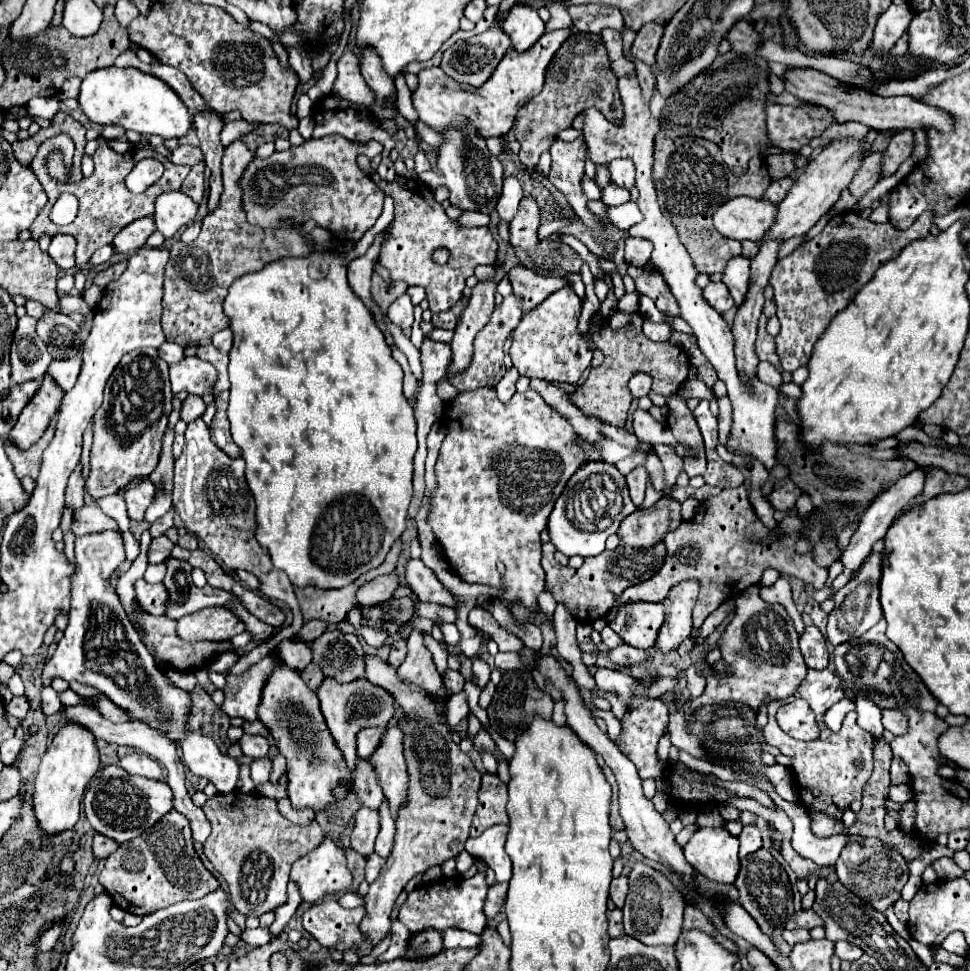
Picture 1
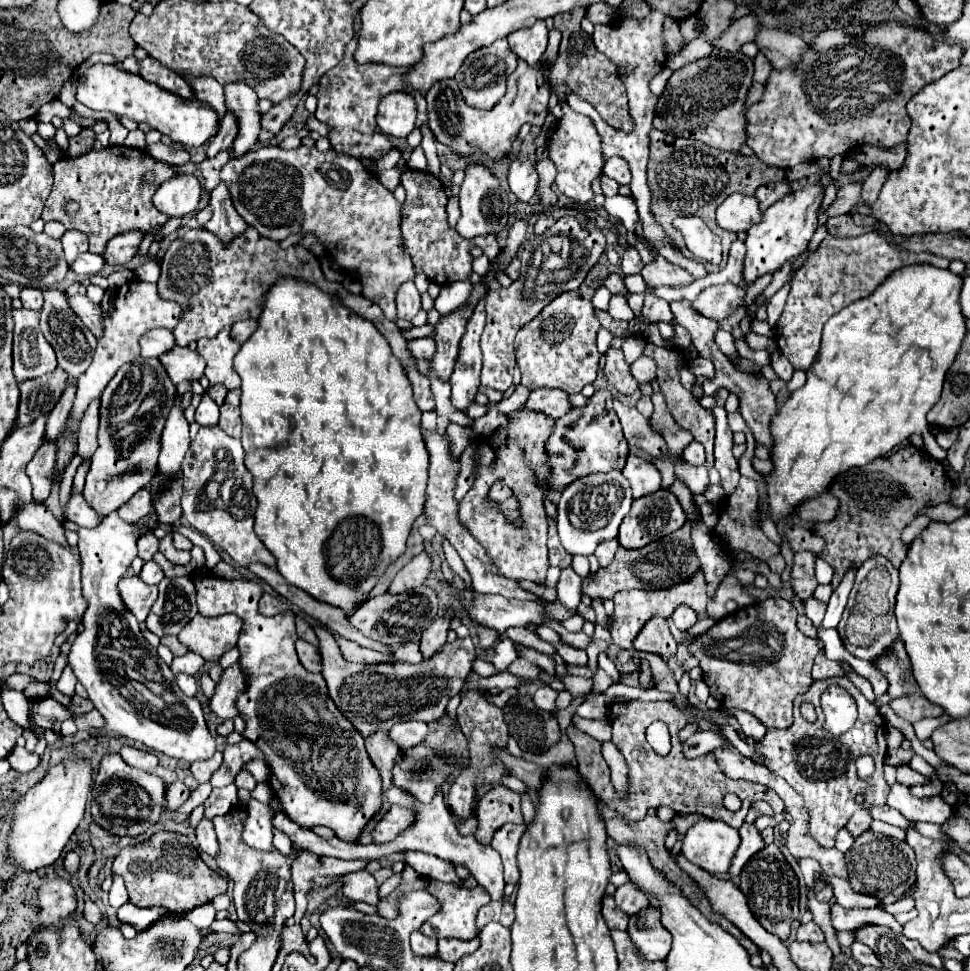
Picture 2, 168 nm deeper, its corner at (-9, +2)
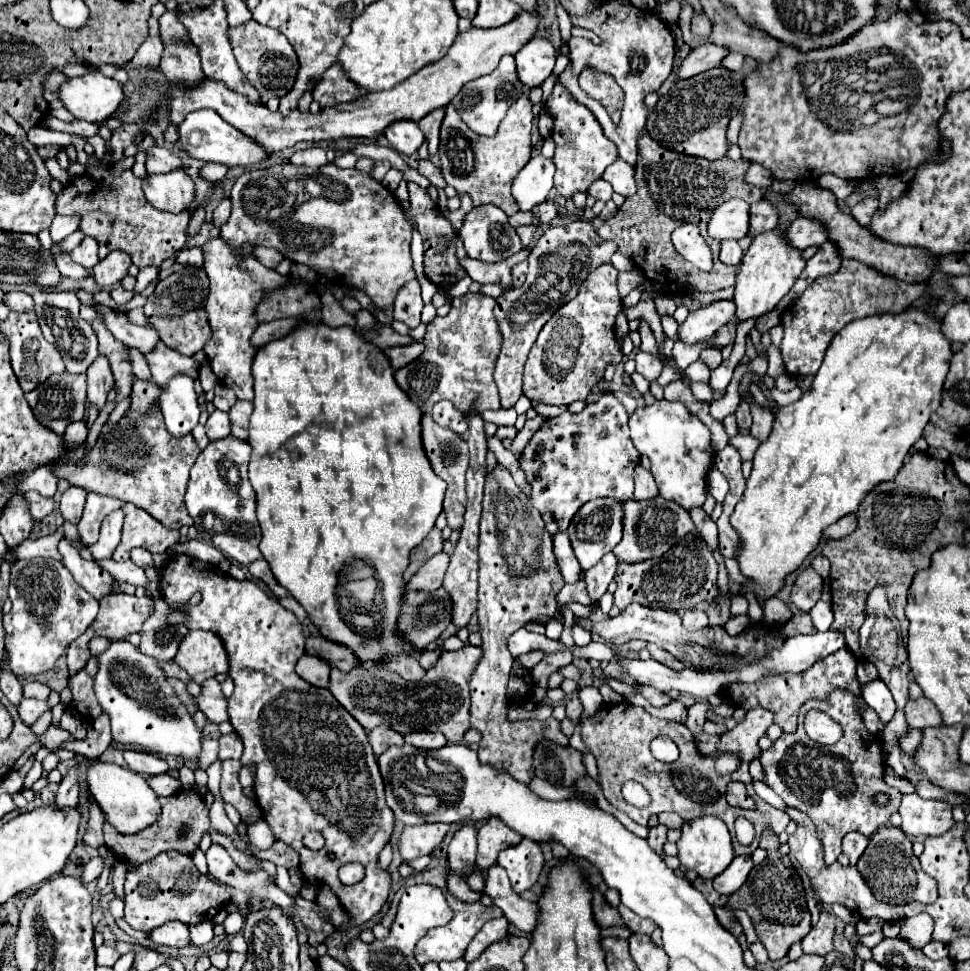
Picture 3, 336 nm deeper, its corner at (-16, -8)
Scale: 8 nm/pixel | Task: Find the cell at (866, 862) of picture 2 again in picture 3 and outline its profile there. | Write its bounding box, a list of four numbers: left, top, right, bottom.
[856,826,938,906]

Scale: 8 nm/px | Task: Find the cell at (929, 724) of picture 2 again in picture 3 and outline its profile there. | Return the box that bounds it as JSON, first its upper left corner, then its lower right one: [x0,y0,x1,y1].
[883,710,908,747]

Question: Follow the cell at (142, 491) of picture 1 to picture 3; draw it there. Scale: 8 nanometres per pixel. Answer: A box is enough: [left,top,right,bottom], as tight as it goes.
[114,504,180,560]

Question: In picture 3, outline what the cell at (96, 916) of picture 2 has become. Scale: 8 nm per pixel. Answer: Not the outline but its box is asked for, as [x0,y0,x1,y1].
[148,920,192,948]

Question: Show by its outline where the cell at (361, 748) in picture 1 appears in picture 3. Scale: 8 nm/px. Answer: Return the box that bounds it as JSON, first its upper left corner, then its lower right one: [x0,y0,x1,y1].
[404,732,448,750]

